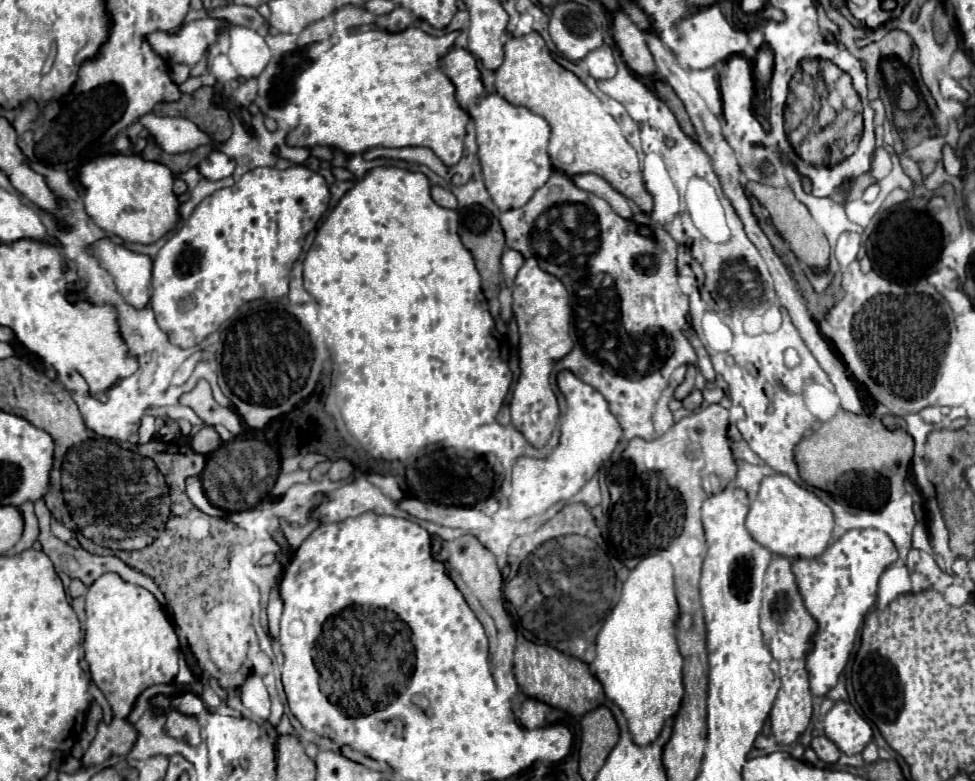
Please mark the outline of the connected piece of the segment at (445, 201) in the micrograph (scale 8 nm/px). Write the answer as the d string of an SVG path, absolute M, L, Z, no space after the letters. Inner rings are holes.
M432 187L430 195L432 195L434 203L436 203L436 205L440 205L440 207L446 207L446 209L456 209L456 207L458 207L456 197L454 197L448 189L442 189L442 187Z

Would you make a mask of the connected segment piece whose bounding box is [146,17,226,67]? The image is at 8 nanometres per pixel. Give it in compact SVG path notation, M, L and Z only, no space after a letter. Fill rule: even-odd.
M198 19L184 23L178 33L154 31L146 35L146 41L168 63L186 63L188 67L196 65L208 47L216 41L218 33L226 27L224 21L218 19Z

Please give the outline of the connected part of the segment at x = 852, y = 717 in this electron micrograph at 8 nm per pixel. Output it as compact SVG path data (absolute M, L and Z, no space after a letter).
M836 701L826 713L824 731L826 737L832 739L832 743L836 743L836 747L846 755L862 753L872 739L872 727L846 701Z

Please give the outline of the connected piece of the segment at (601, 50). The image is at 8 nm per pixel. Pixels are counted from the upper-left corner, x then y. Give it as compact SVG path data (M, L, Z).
M602 45L596 51L590 51L584 57L584 65L594 79L610 79L616 75L616 63L612 57L612 49L608 45Z

